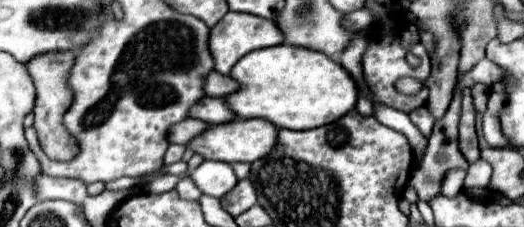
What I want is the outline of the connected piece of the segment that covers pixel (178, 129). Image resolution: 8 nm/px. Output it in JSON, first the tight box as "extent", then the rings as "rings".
{"extent":[168,118,206,144],"rings":[[[186,118],[178,124],[172,124],[168,128],[168,140],[174,144],[188,144],[198,132],[202,132],[206,128],[206,122],[202,120],[194,120],[194,118]]]}

